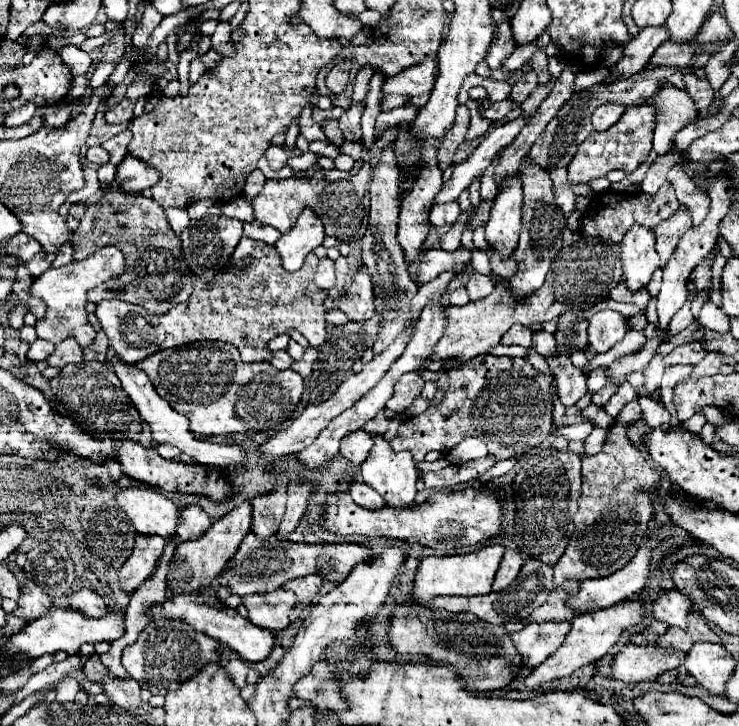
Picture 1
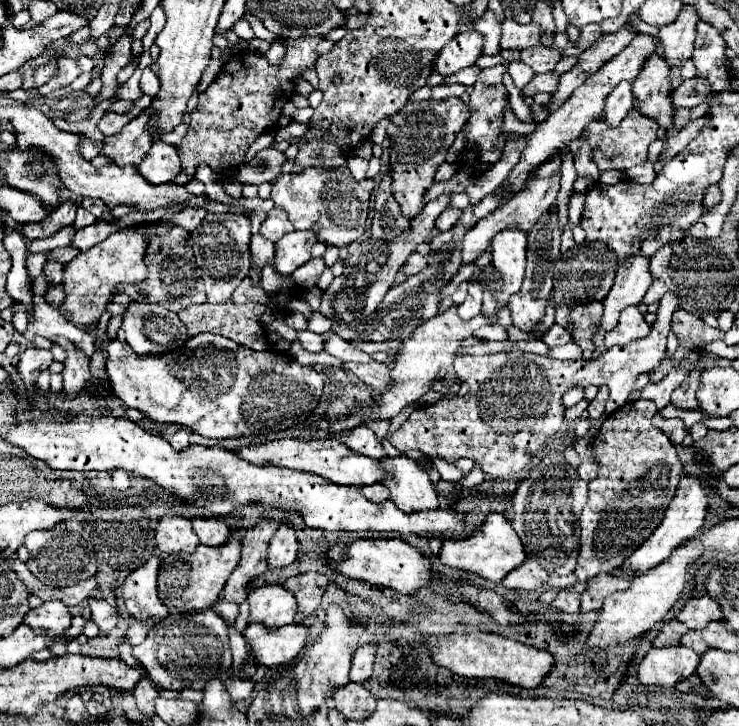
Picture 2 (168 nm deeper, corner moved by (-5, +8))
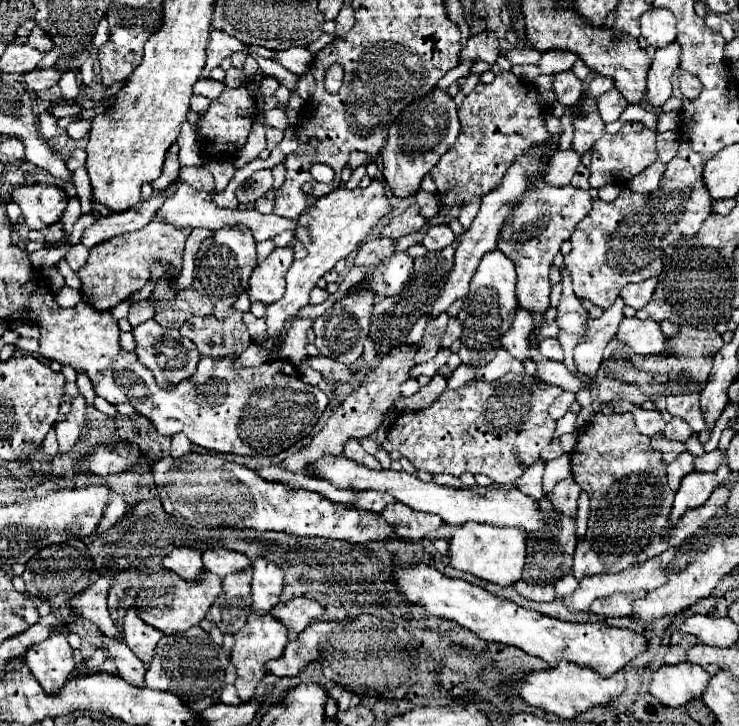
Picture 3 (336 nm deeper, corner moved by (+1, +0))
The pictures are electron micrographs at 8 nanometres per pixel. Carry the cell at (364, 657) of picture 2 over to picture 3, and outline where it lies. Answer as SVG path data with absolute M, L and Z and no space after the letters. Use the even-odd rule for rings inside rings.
M340 692L340 696L338 696L338 710L350 710L350 708L354 708L354 706L358 706L360 704L360 696L356 696L356 694L352 694L352 692Z

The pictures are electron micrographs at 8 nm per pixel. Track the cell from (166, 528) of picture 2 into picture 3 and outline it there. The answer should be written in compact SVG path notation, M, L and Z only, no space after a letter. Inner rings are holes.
M174 548L162 562L166 570L176 572L184 580L196 582L204 574L202 552L196 548Z

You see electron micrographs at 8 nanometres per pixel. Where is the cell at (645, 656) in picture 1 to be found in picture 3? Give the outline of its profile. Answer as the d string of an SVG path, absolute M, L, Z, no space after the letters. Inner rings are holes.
M682 662L678 666L662 666L652 672L650 692L664 706L680 708L690 700L698 700L702 696L702 690L706 690L708 680L710 674L690 662Z

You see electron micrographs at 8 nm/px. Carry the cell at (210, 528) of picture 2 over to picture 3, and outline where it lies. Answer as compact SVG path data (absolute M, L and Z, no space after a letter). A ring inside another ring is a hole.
M214 548L214 550L206 550L202 554L204 566L206 570L214 572L216 576L226 576L226 574L234 574L234 572L242 572L246 568L252 566L252 562L248 560L248 556L234 552L234 550L226 550L226 548Z

